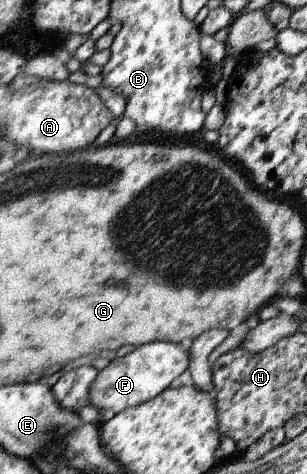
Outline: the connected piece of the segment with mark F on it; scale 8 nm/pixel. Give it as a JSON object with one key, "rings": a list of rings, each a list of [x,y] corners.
{"rings":[[[169,341],[144,344],[134,352],[110,361],[110,365],[99,372],[89,393],[90,405],[99,408],[102,417],[106,410],[114,410],[116,414],[126,408],[145,404],[157,398],[165,389],[176,385],[178,379],[187,374],[190,360],[186,344]]]}

